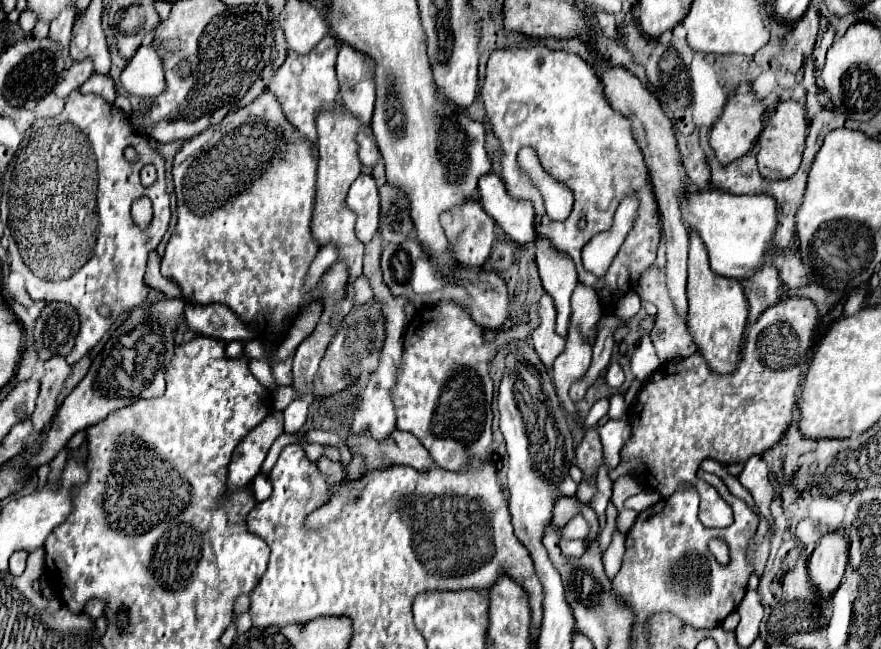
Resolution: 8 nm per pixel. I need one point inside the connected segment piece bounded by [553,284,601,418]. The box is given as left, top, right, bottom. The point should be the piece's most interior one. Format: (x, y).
(570, 366)

